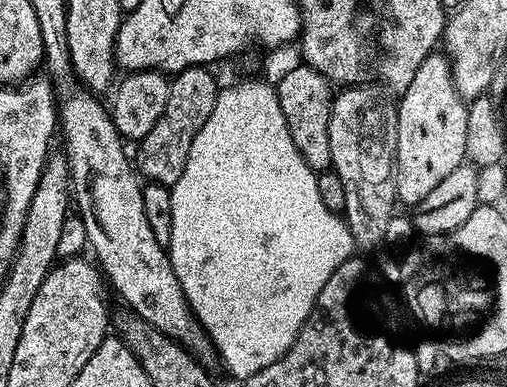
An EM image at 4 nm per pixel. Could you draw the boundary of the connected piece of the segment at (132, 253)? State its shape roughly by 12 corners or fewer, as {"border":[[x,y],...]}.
{"border":[[60,89],[72,201],[101,272],[194,355],[212,342],[101,96]]}

